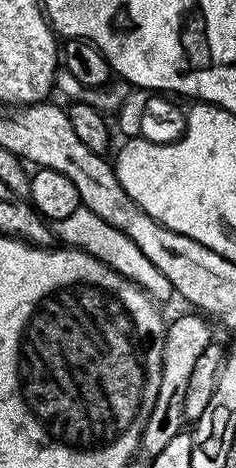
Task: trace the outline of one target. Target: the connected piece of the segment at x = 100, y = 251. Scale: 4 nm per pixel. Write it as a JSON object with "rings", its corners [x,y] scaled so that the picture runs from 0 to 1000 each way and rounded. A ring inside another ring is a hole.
{"rings":[[[326,444],[318,457],[263,470],[220,472],[216,485],[229,506],[263,524],[326,530],[343,538],[419,551],[419,560],[436,560],[479,581],[500,581],[559,607],[585,607],[648,641],[695,645],[712,632],[737,630],[725,603],[708,603],[708,594],[691,594],[691,585],[674,585],[674,577],[657,577],[657,568],[640,568],[640,560],[623,560],[623,551],[606,551],[589,526],[572,526],[538,500],[521,500],[504,491],[487,491],[487,483],[436,474],[436,466],[419,466],[386,449]]]}

